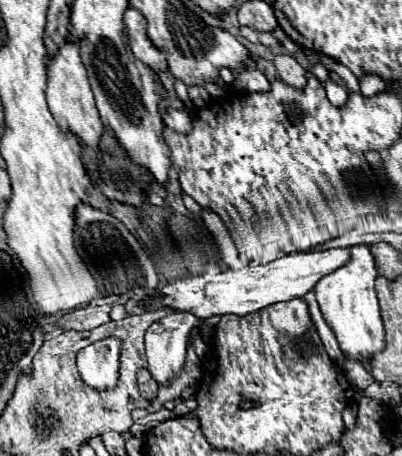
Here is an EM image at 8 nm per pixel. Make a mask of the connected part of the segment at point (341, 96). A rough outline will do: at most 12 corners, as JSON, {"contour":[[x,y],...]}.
{"contour":[[333,80],[325,82],[327,98],[333,104],[347,102],[347,90]]}

